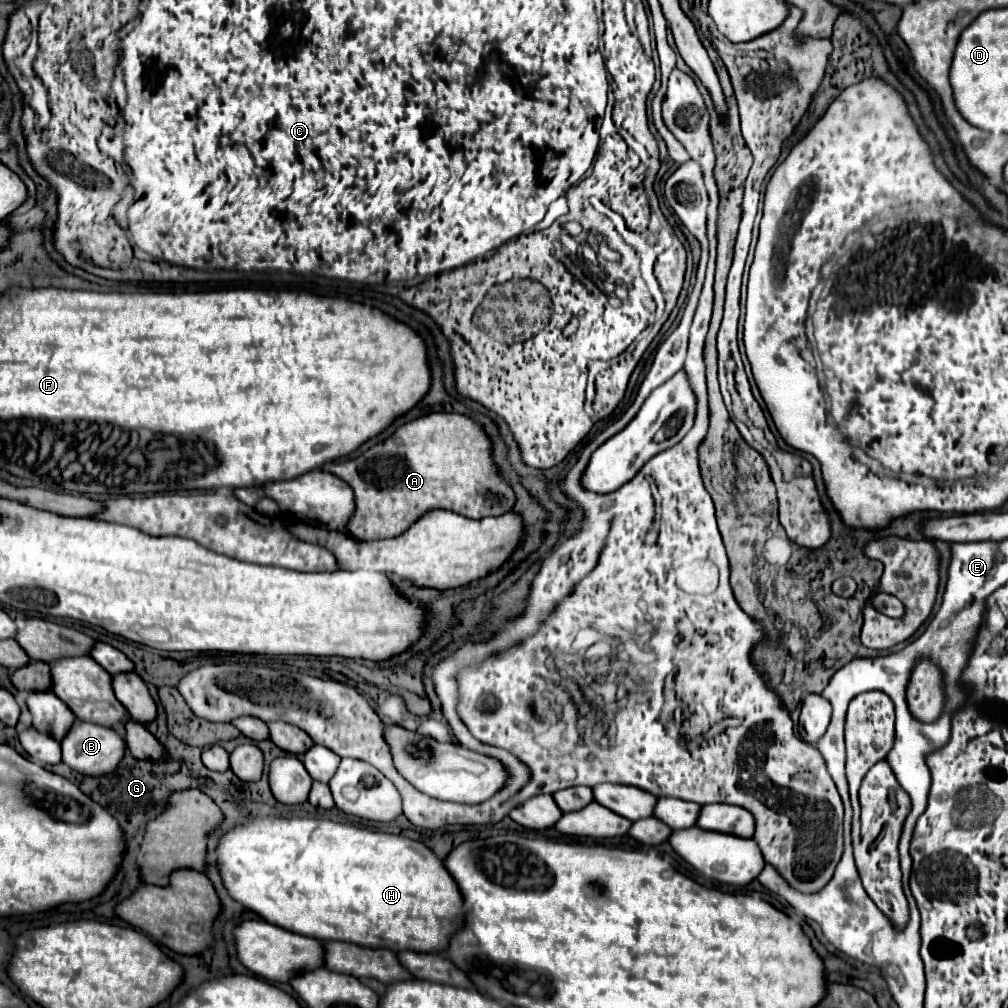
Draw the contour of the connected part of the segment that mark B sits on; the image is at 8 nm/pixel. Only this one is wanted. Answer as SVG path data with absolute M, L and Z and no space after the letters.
M76 718L72 728L68 730L68 734L62 738L62 762L66 762L76 772L98 776L98 774L116 770L116 766L124 754L124 748L126 748L124 740L112 728L92 724L92 722L82 722Z

